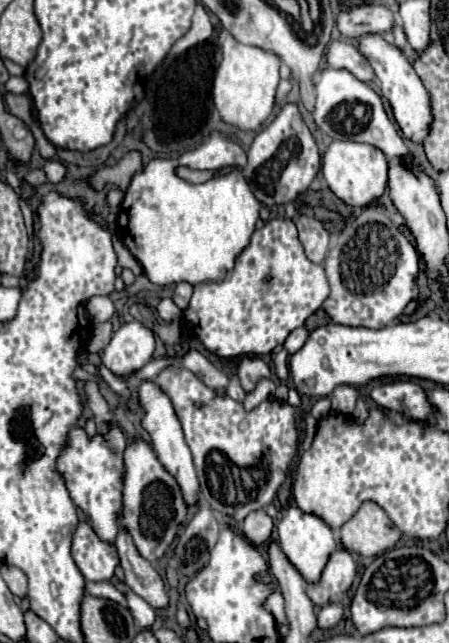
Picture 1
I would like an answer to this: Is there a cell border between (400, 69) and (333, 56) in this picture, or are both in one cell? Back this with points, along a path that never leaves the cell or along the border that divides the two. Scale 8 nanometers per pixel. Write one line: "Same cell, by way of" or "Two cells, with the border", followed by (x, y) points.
Two cells, with the border (354, 40), (360, 53), (366, 57), (371, 68), (374, 70), (375, 81)

